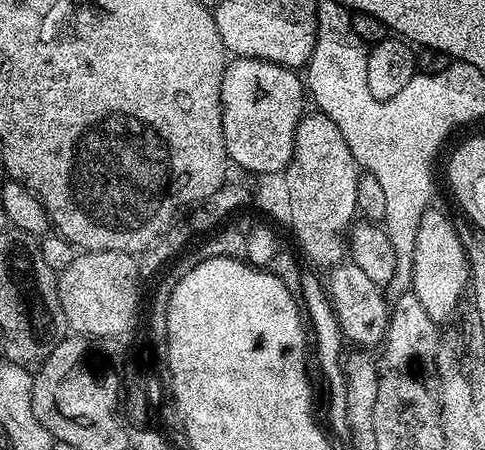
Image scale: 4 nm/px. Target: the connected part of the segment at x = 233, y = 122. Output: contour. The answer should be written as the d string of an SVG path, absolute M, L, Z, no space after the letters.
M256 58L231 59L224 70L222 83L222 125L227 157L233 163L235 160L244 171L258 176L285 173L294 153L296 126L302 120L305 104L308 104L308 93L303 77L295 69Z

